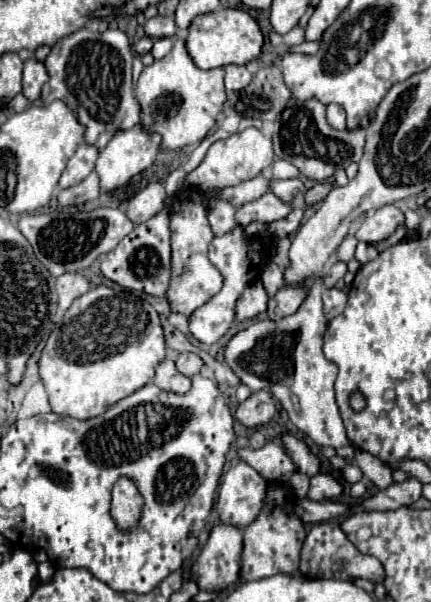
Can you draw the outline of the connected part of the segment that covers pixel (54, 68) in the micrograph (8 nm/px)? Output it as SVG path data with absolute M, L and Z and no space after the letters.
M88 27L64 37L56 43L46 57L44 65L48 67L48 83L42 87L42 101L50 103L54 99L62 99L72 105L80 123L86 127L86 141L98 149L104 149L108 141L114 137L118 129L128 129L140 123L138 103L132 91L132 51L128 37L120 29L106 29L106 31L92 31Z

